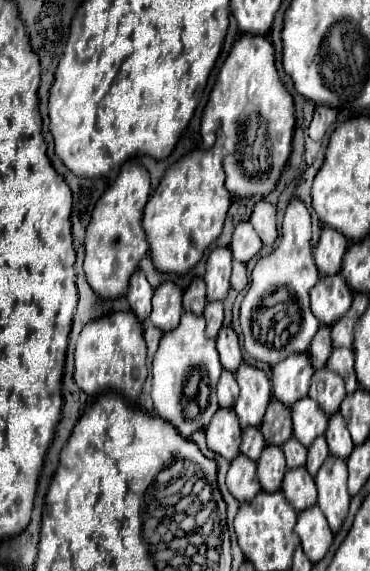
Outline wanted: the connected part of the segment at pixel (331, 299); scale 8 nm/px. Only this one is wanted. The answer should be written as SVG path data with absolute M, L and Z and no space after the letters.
M341 274L321 276L311 290L311 310L321 324L331 326L339 316L343 316L353 300L353 292Z

